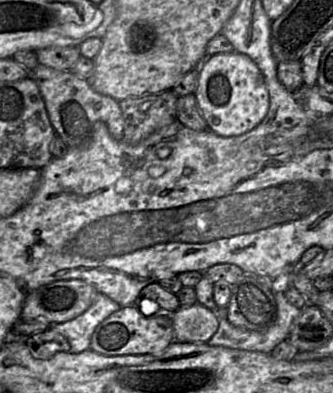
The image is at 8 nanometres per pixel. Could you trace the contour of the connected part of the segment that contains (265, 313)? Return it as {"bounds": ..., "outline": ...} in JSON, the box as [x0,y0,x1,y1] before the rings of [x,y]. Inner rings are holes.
{"bounds":[227,275,277,332],"outline":[[[246,275],[232,286],[227,308],[228,321],[239,328],[265,332],[277,319],[275,291],[261,284],[256,276]]]}

